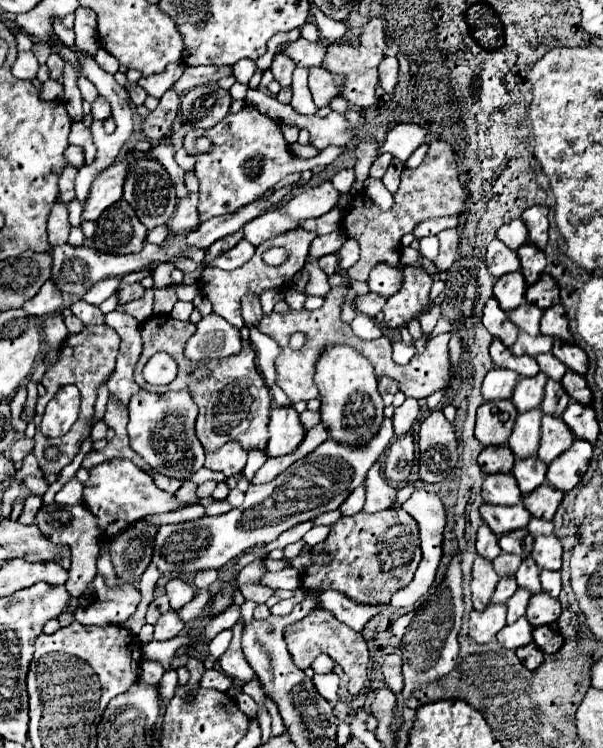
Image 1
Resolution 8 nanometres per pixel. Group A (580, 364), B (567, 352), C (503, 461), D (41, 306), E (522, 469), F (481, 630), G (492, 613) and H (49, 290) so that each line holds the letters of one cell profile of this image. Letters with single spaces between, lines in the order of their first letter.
A B
C
D H
E
F G

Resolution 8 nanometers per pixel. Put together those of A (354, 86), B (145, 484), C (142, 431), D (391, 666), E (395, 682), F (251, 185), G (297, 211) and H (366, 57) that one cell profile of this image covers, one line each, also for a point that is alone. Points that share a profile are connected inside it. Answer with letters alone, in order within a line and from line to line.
A H
B
C
D E
F
G

